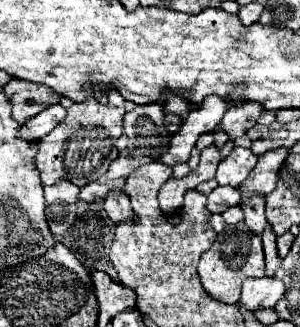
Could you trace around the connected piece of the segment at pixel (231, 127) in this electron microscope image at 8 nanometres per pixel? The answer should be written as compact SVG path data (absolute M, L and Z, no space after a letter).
M249 102L249 106L231 106L223 120L221 120L221 128L229 134L229 138L239 138L245 136L245 132L257 124L257 118L263 114L265 110L261 110L261 106L257 106L255 102Z

